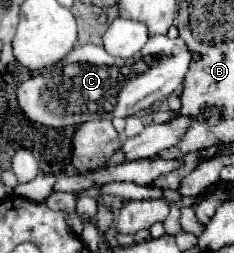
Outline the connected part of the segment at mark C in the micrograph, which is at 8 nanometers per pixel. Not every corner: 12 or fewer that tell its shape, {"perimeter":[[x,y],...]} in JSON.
{"perimeter":[[182,38],[130,58],[74,48],[22,82],[18,104],[52,128],[126,118],[184,82]]}

